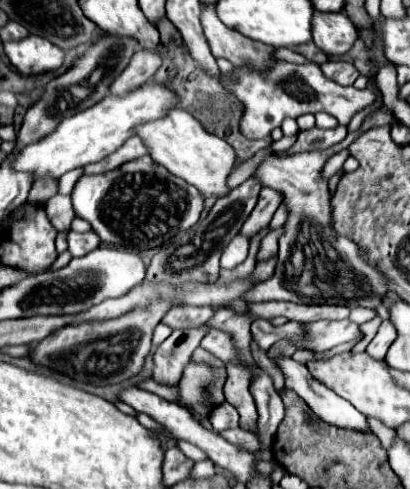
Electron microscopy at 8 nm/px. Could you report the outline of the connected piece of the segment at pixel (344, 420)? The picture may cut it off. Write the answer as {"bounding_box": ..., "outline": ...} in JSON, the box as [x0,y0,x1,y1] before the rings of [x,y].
{"bounding_box":[279,357,371,433],"outline":[[[285,357],[279,361],[279,369],[285,375],[285,389],[297,393],[319,419],[335,427],[347,427],[371,433],[367,417],[355,411],[351,403],[329,391],[323,383],[315,383],[315,379],[311,377],[311,373],[303,363]]]}

